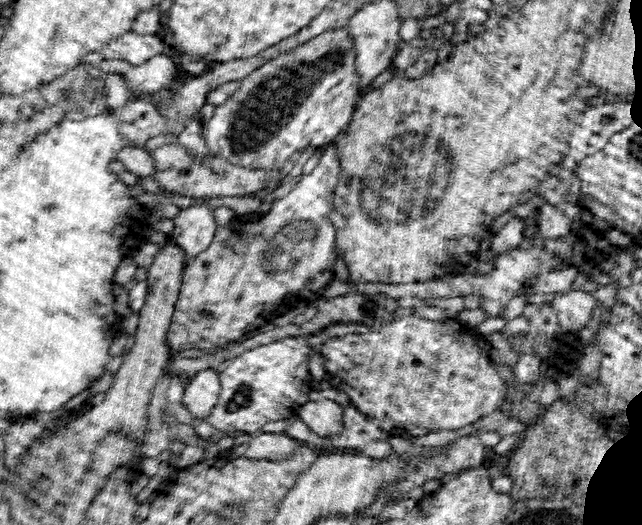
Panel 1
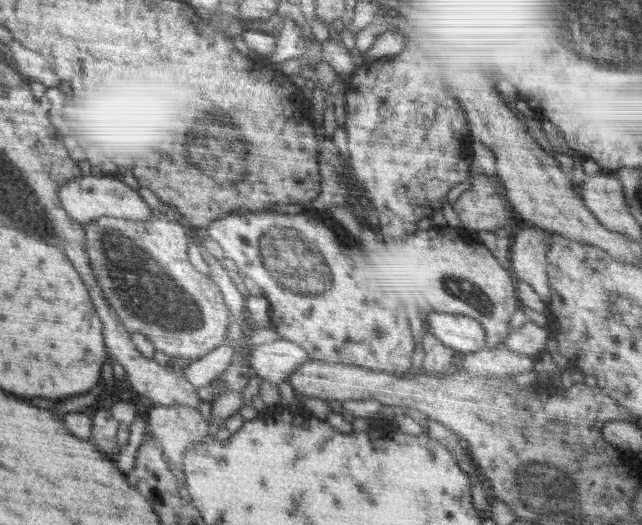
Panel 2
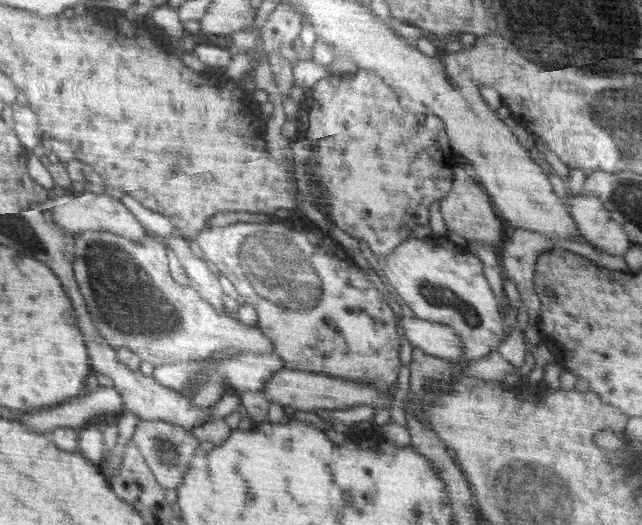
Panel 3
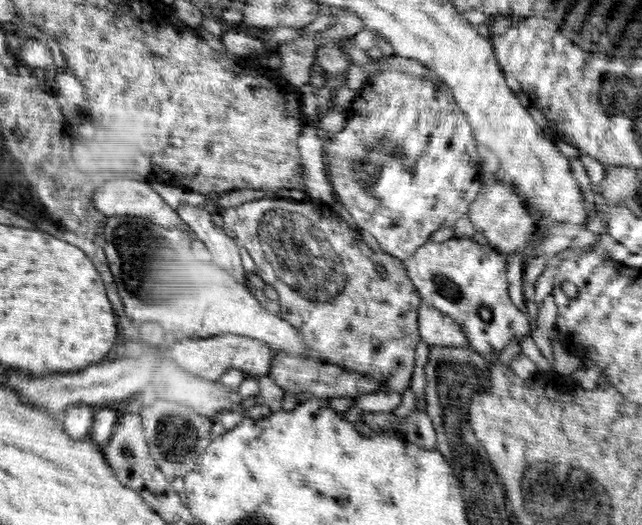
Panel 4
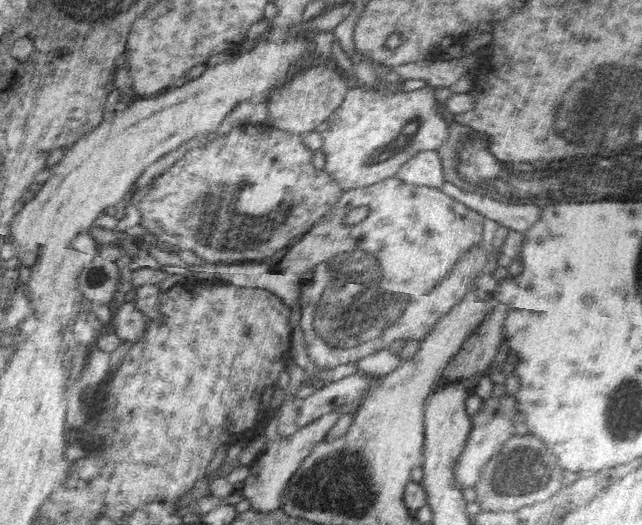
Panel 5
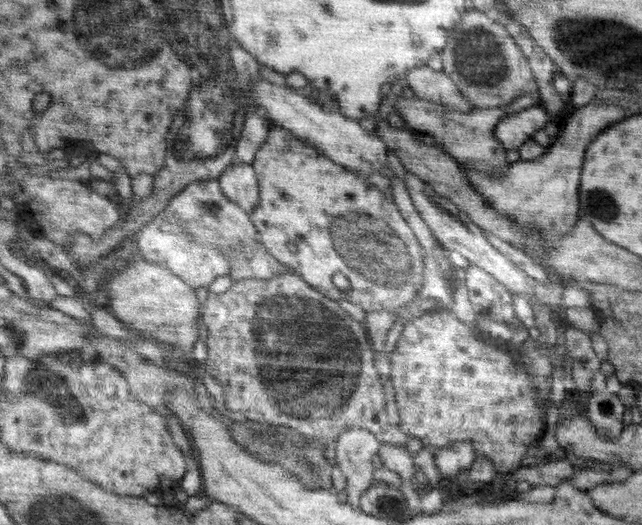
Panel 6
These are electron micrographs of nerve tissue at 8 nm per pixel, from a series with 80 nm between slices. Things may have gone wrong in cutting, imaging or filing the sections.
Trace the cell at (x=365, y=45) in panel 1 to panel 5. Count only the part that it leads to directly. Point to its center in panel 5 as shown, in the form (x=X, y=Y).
(x=264, y=488)

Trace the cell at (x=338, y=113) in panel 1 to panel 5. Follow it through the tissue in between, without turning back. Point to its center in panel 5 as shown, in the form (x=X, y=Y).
(x=358, y=482)

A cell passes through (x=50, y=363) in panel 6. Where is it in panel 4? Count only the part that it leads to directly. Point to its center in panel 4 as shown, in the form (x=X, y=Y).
(x=627, y=112)

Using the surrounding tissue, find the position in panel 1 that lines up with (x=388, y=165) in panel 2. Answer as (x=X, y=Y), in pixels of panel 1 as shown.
(x=381, y=355)

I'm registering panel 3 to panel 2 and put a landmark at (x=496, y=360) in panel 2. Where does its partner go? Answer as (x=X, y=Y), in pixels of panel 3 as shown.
(x=481, y=368)

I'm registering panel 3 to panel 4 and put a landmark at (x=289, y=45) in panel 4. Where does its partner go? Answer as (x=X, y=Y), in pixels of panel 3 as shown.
(x=243, y=51)

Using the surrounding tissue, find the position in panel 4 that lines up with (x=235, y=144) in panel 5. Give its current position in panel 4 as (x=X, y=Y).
(x=462, y=159)

